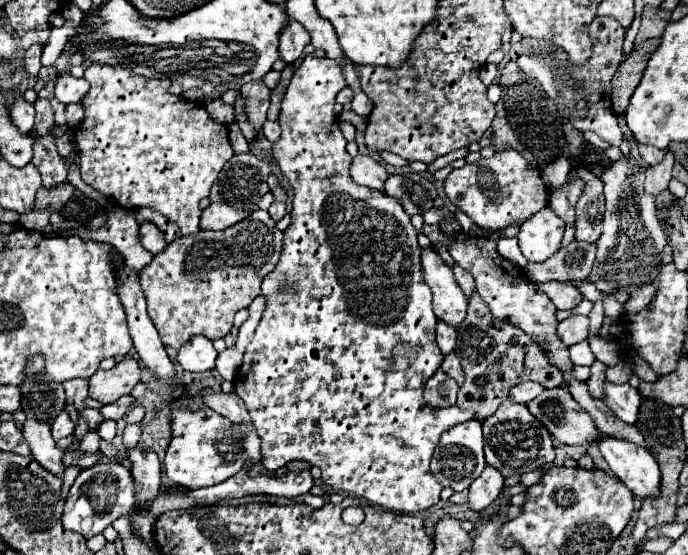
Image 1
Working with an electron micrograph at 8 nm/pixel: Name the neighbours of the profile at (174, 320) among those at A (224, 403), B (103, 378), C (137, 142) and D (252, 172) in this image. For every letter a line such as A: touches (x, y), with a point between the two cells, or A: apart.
A: apart
B: apart
C: touches (190, 233)
D: touches (230, 225)

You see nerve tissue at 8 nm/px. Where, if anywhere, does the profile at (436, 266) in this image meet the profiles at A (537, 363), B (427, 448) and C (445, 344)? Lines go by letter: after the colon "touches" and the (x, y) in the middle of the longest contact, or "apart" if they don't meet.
A: touches (466, 312)
B: touches (427, 285)
C: touches (447, 322)

